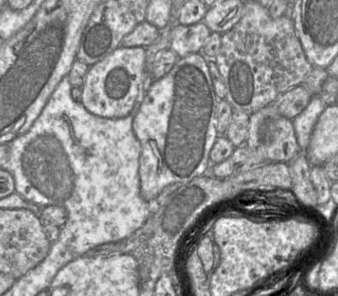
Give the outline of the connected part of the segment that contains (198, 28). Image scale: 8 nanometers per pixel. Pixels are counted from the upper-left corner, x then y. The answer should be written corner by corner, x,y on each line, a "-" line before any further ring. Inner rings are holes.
203,21
191,25
175,23
170,30
169,49
179,57
201,52
211,33

